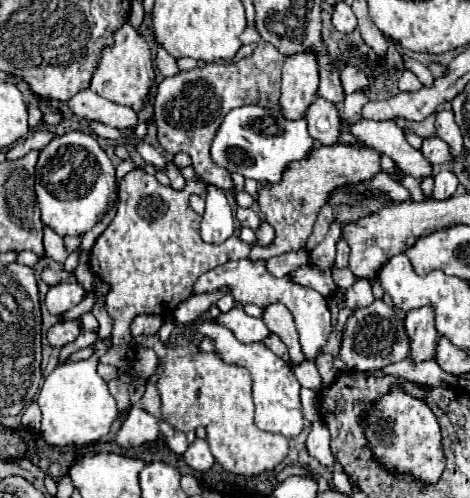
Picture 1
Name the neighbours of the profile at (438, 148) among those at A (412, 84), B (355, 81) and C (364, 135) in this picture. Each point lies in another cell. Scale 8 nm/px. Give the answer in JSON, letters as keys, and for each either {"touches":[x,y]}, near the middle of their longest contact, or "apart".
{"A":"apart","B":"apart","C":{"touches":[425,157]}}

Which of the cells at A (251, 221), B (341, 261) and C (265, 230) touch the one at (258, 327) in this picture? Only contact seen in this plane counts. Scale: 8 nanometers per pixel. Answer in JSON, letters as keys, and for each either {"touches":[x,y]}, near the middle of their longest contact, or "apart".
{"A":"apart","B":"apart","C":"apart"}

